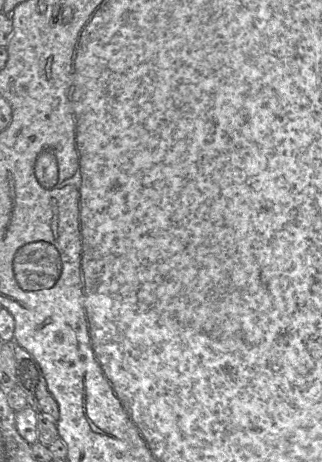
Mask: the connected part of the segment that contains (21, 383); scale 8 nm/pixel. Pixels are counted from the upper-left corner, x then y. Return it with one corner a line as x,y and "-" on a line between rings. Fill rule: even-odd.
14,342
16,386
25,394
28,405
37,410
41,399
48,395
48,387
40,365
23,347

